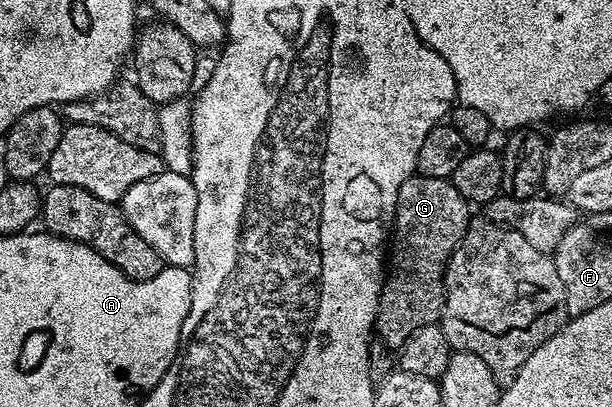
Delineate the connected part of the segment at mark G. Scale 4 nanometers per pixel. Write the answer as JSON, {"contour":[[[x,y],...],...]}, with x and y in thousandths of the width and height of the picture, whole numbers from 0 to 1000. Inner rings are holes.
{"contour":[[[681,428],[668,432],[667,440],[657,450],[650,469],[650,504],[644,518],[644,545],[641,553],[641,609],[644,600],[645,619],[634,629],[634,676],[624,693],[624,720],[618,725],[618,781],[614,789],[614,826],[629,840],[639,860],[655,857],[657,848],[667,840],[667,830],[680,813],[701,796],[716,796],[722,784],[722,754],[729,740],[729,649],[735,639],[735,627],[742,619],[745,607],[755,590],[755,577],[761,572],[763,560],[771,548],[770,504],[747,472],[734,440],[721,442],[719,437],[699,437],[698,432],[685,432]]]}

